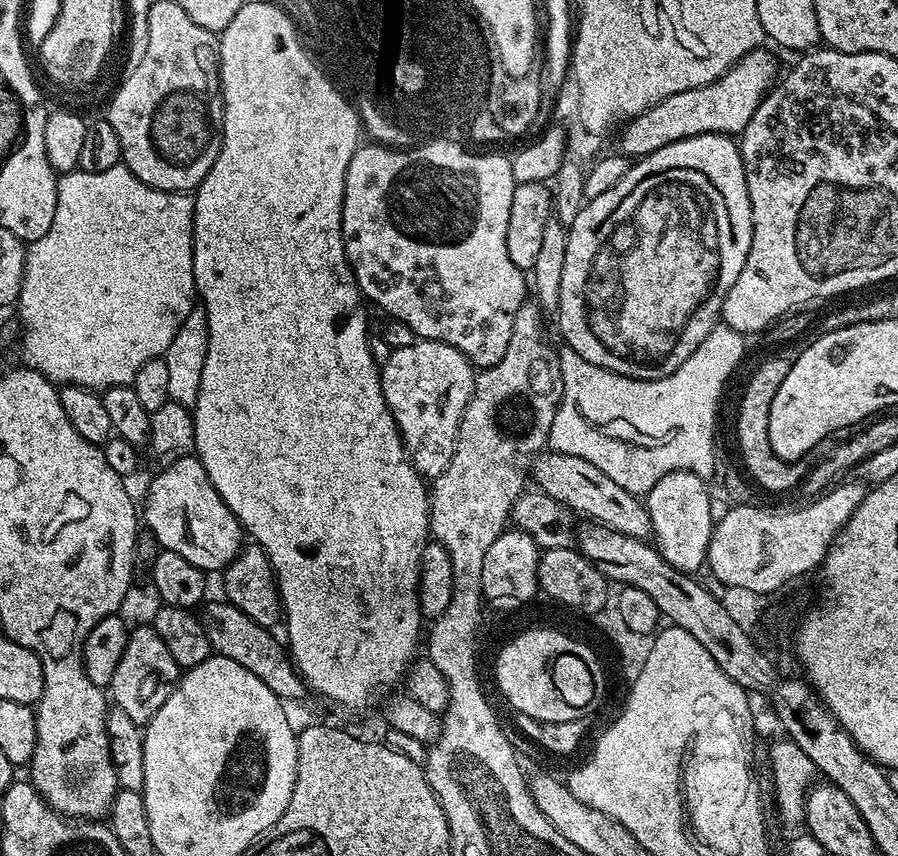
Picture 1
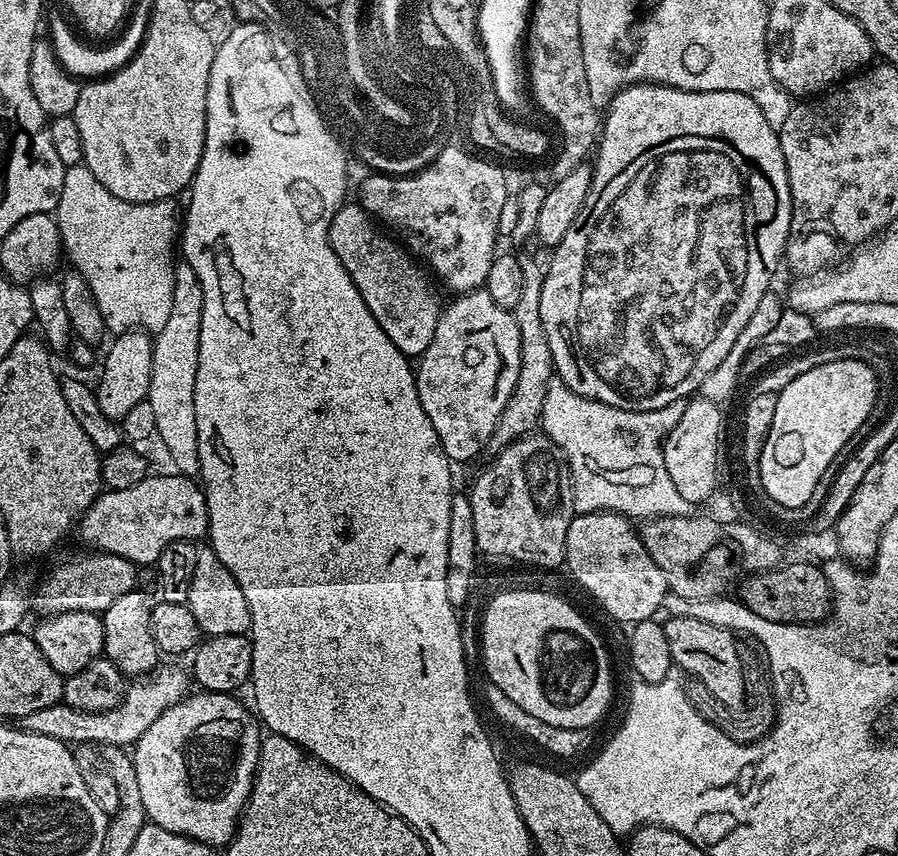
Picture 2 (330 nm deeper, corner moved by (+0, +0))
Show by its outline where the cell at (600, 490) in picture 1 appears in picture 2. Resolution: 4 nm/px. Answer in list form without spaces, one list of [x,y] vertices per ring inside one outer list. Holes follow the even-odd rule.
[[[788,562],[769,572],[747,577],[739,585],[738,596],[745,606],[758,614],[758,618],[783,624],[814,624],[829,615],[832,589],[823,567]]]

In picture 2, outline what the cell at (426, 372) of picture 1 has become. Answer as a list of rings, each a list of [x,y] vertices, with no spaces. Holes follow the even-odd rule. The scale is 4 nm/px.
[[[475,288],[473,292],[457,295],[453,300],[456,301],[449,308],[447,305],[441,311],[438,330],[434,330],[434,342],[430,342],[423,356],[419,357],[415,374],[418,402],[422,402],[422,410],[426,410],[426,418],[430,418],[430,423],[434,425],[438,442],[442,442],[442,450],[449,461],[457,462],[472,460],[480,451],[488,448],[498,426],[498,418],[502,410],[506,410],[510,394],[514,394],[522,354],[515,315],[509,309],[498,306],[487,290]]]

